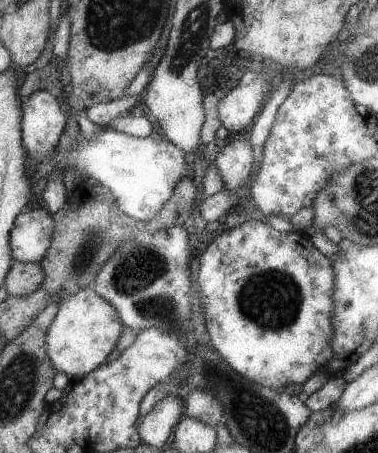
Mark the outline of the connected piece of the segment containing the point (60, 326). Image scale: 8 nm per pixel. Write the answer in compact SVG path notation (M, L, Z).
M92 285L78 289L58 303L59 309L54 321L48 325L46 347L48 359L57 372L64 372L71 380L77 380L103 365L116 348L123 334L124 325L116 309L99 297Z

